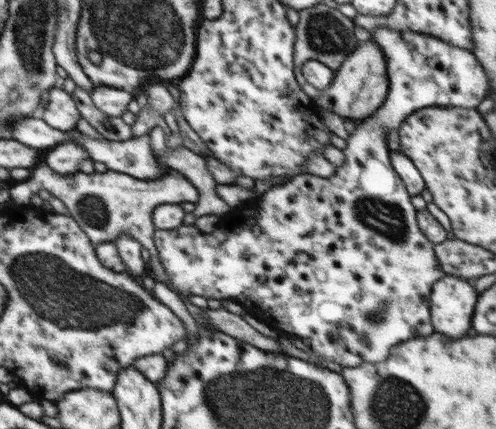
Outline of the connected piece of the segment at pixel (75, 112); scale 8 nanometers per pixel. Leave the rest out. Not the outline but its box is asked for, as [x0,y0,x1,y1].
[39,86,80,132]

